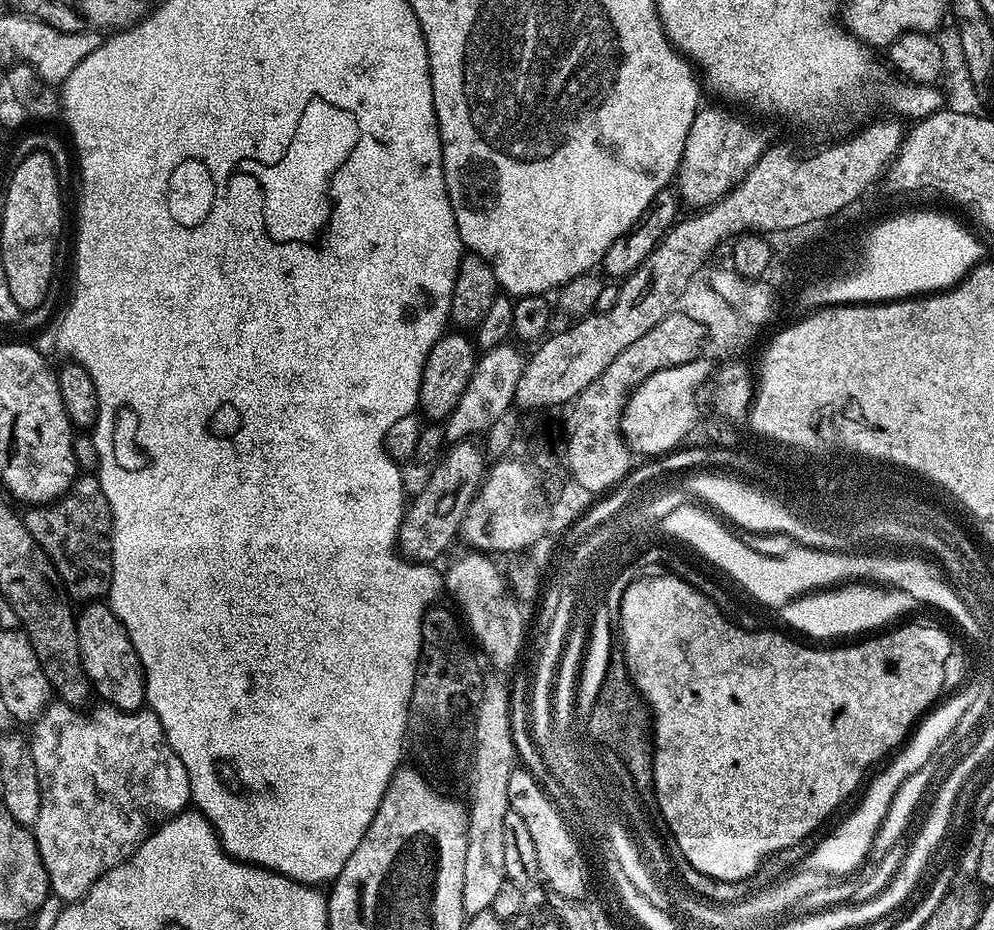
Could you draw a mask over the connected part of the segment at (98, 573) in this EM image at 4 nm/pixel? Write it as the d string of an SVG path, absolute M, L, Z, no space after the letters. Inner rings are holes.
M81 475L71 494L53 503L33 507L23 513L23 518L30 534L34 534L34 542L38 542L38 546L42 546L42 550L46 550L54 562L73 601L92 602L107 597L108 588L112 584L112 511L106 502L106 494L102 494L99 475Z

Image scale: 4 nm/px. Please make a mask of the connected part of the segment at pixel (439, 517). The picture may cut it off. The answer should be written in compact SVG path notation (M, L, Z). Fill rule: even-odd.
M456 442L451 445L452 449L449 450L448 453L445 454L444 457L440 460L440 465L437 466L436 469L432 472L432 477L429 478L428 481L424 484L424 489L421 490L420 493L417 494L416 497L411 497L410 503L405 507L404 510L404 517L402 518L402 522L400 523L400 529L398 530L398 534L396 535L396 547L398 549L399 555L403 557L403 559L412 561L413 564L426 564L431 565L433 562L432 560L436 560L439 558L440 555L443 554L444 551L447 550L448 547L452 544L452 539L455 541L457 537L460 535L460 523L462 522L462 518L466 514L466 510L470 506L470 502L476 497L477 492L480 491L481 485L483 484L485 477L486 477L486 457L485 453L475 448L475 443L472 442Z

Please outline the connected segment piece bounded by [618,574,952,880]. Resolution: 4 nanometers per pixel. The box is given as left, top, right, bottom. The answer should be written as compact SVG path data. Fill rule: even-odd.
M664 574L646 575L642 582L634 582L624 589L618 613L618 632L620 628L624 635L622 651L628 673L647 704L654 725L652 784L656 787L658 816L673 832L694 873L709 876L712 880L744 880L747 876L748 879L755 877L760 865L782 850L805 843L809 839L807 836L856 787L861 787L862 781L869 775L868 767L876 763L879 765L907 741L917 721L941 699L944 667L952 652L952 640L940 628L931 628L928 624L904 624L893 632L884 630L861 639L864 640L861 644L848 644L845 648L807 648L780 632L744 629L739 623L732 621L731 624L726 617L718 605L687 579Z

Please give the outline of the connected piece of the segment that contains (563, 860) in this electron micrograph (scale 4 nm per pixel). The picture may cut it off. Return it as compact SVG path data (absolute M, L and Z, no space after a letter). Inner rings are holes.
M527 767L514 768L510 774L510 782L507 783L507 793L511 812L518 814L518 818L522 818L523 824L530 829L534 850L538 850L539 879L559 896L574 902L574 882L590 882L590 876L574 876L574 868L586 866L586 859L580 853L580 843L573 829L556 808L553 797L546 794L543 786L535 780Z

